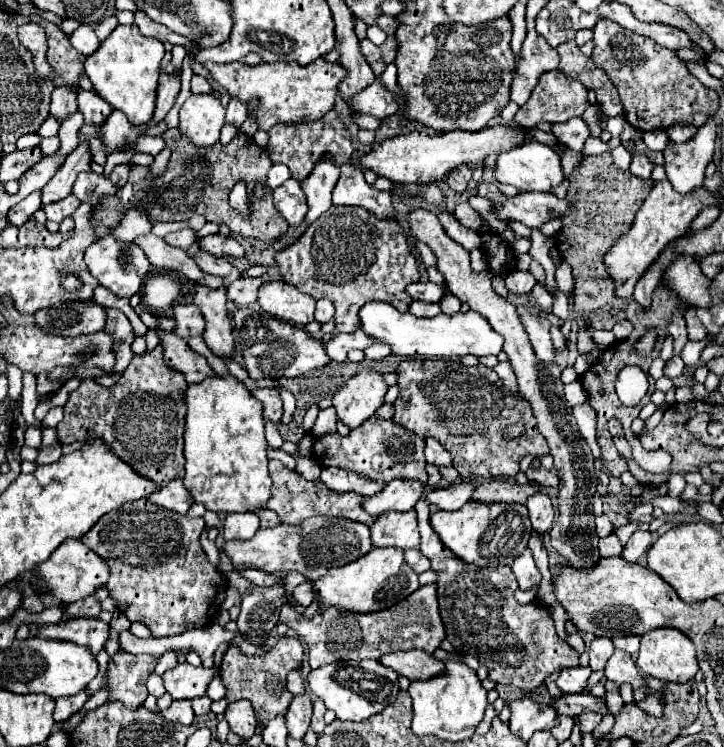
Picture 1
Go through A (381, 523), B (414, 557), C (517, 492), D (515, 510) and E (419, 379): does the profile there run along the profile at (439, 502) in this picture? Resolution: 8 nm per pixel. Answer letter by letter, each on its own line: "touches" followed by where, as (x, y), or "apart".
A: apart
B: apart
C: touches (472, 492)
D: touches (455, 509)
E: touches (468, 481)

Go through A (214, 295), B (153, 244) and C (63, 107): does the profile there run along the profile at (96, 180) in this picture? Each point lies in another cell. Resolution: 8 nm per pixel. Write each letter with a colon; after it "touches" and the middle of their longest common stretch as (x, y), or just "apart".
A: apart
B: apart
C: apart

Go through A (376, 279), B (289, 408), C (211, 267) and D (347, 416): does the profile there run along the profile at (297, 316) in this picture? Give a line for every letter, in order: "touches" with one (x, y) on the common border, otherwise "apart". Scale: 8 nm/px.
A: touches (298, 289)
B: apart
C: apart
D: apart

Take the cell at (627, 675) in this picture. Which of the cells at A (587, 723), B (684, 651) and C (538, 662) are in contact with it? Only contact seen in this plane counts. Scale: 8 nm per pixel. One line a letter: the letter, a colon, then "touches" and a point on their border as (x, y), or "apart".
A: apart
B: touches (639, 669)
C: apart

